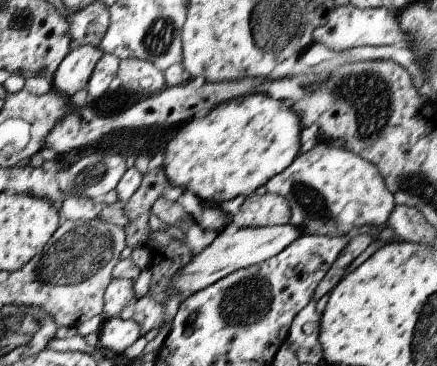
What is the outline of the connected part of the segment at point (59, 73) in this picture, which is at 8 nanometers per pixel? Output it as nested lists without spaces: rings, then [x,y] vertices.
[[[82,45],[72,49],[58,65],[51,79],[52,88],[61,95],[71,98],[87,86],[95,64],[103,54],[104,51],[99,46],[93,45]]]

